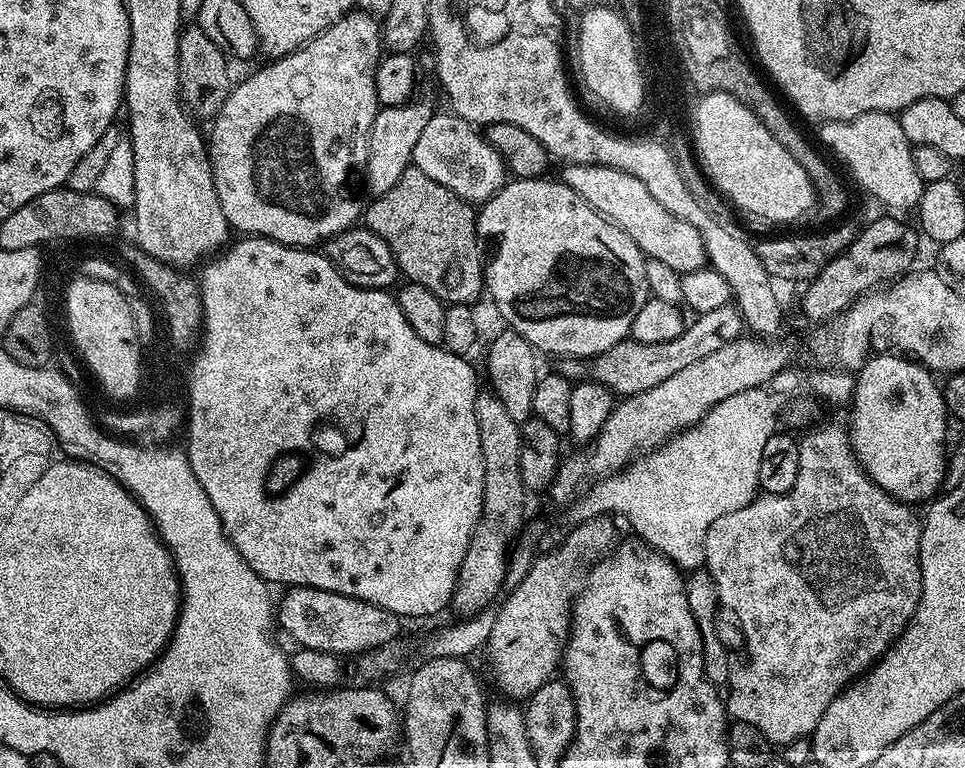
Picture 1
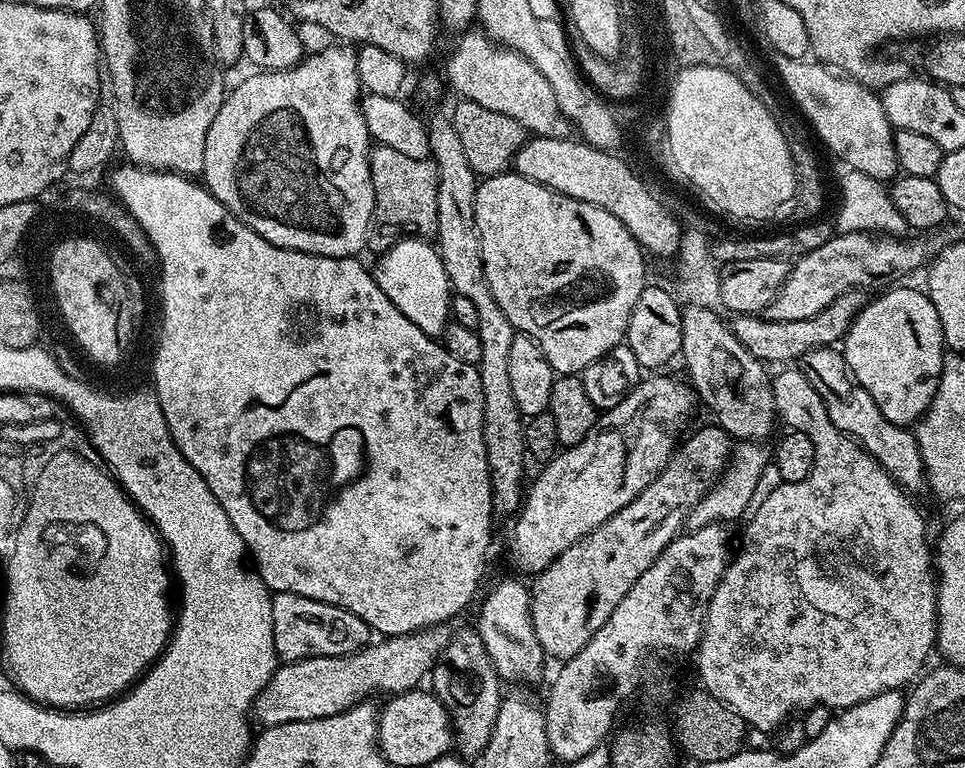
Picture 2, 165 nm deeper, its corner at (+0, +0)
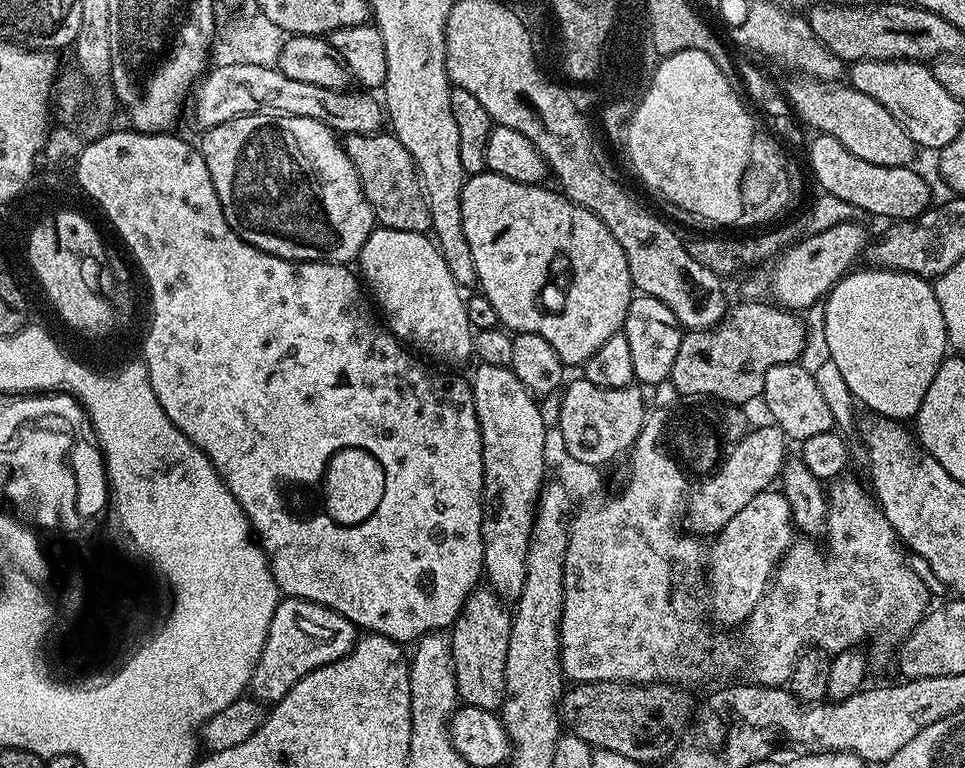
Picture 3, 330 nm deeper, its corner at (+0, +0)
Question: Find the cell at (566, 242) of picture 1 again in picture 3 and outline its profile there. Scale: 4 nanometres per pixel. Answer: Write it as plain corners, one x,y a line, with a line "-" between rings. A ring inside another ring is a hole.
485,170
476,176
468,176
462,186
462,230
466,234
466,242
470,242
470,254
474,254
476,284
483,296
490,298
494,310
498,310
501,325
513,333
529,332
546,338
546,342
550,342
550,346
558,350
558,358
562,358
565,366
572,366
572,364
583,366
595,354
598,346
606,342
606,338
623,329
624,319
630,310
630,302
634,295
630,266
626,266
626,254
622,254
622,246
618,246
618,238
614,238
614,234
610,234
610,230
606,230
606,226
590,210
578,206
559,191
551,192
548,186
514,182
510,178
502,178
502,174

